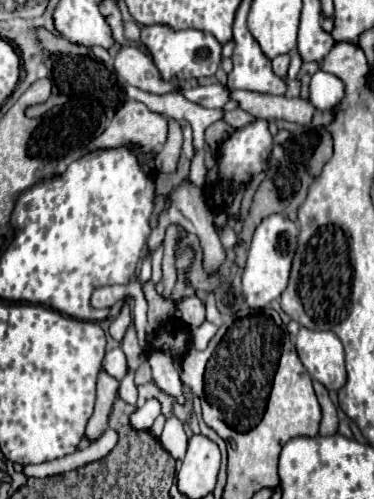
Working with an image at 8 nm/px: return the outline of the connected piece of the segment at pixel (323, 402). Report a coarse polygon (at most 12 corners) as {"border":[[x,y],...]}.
{"border":[[314,379],[314,391],[322,407],[320,433],[332,435],[338,427],[336,407],[328,389]]}

